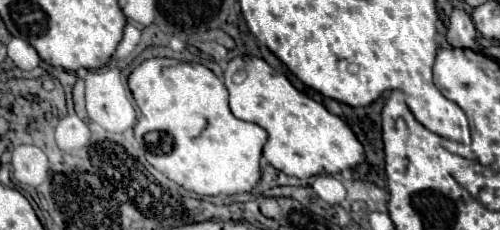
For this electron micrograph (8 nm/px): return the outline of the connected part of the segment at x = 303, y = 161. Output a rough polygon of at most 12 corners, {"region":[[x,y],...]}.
{"region":[[264,59],[224,71],[264,157],[306,179],[356,169],[364,147]]}

